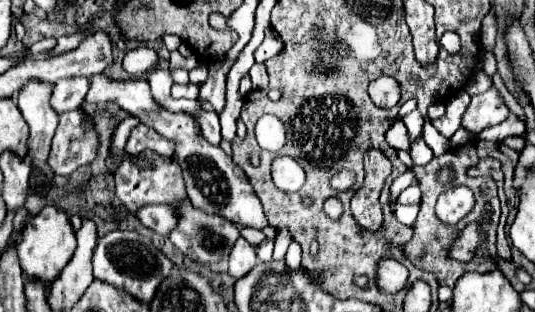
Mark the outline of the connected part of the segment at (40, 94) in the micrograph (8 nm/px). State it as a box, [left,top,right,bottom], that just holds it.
[18,82,58,178]

